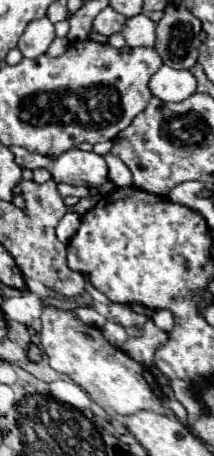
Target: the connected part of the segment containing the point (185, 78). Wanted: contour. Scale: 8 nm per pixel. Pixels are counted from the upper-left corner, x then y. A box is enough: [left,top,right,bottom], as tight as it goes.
[149,66,197,102]

